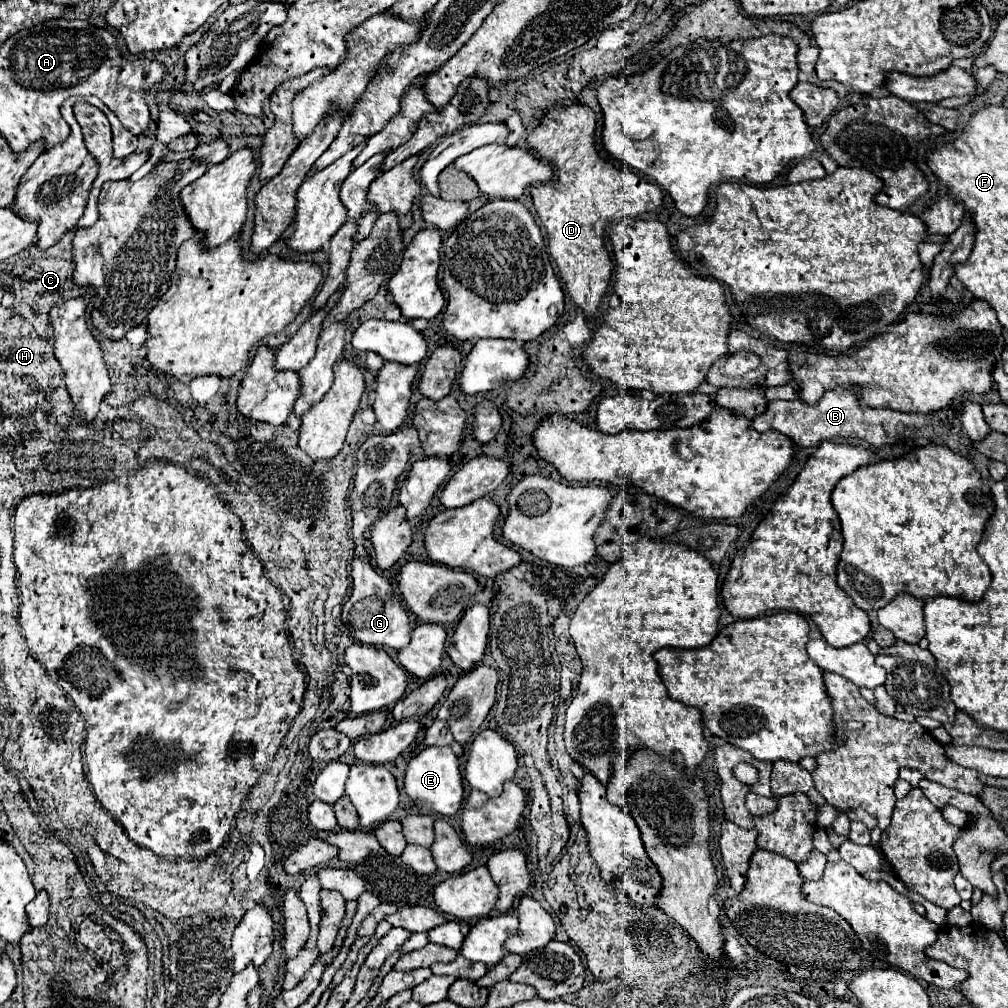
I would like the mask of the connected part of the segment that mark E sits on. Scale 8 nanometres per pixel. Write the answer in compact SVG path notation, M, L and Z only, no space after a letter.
M439 746L425 748L407 766L405 792L409 794L413 802L423 802L435 814L443 814L443 816L457 814L457 810L463 806L463 800L465 800L459 758L447 746L445 748L439 748Z

